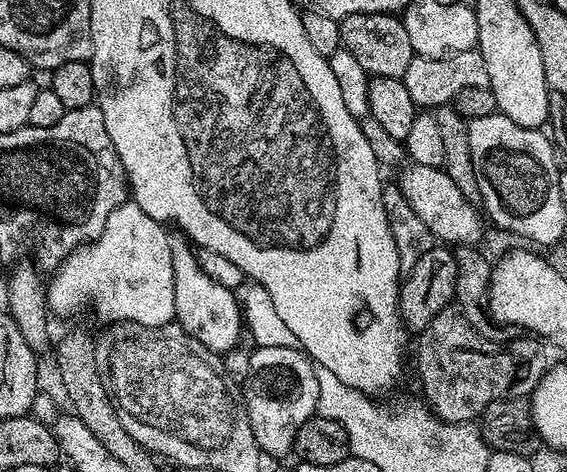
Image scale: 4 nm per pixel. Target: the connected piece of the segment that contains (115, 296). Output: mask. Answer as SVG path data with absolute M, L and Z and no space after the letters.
M132 201L120 203L113 210L111 217L107 217L107 225L103 229L103 233L99 233L97 239L91 243L84 243L82 247L77 247L68 257L63 260L56 271L52 272L51 278L47 283L47 298L49 301L49 310L54 316L57 315L73 315L80 307L94 307L97 315L101 319L105 319L106 324L110 323L138 323L139 325L151 325L158 327L159 325L167 325L174 322L177 318L175 313L175 269L171 265L171 238L170 232L165 232L166 228L160 223L156 223L151 217L147 217L147 213L143 213L143 209L139 209L139 205Z

